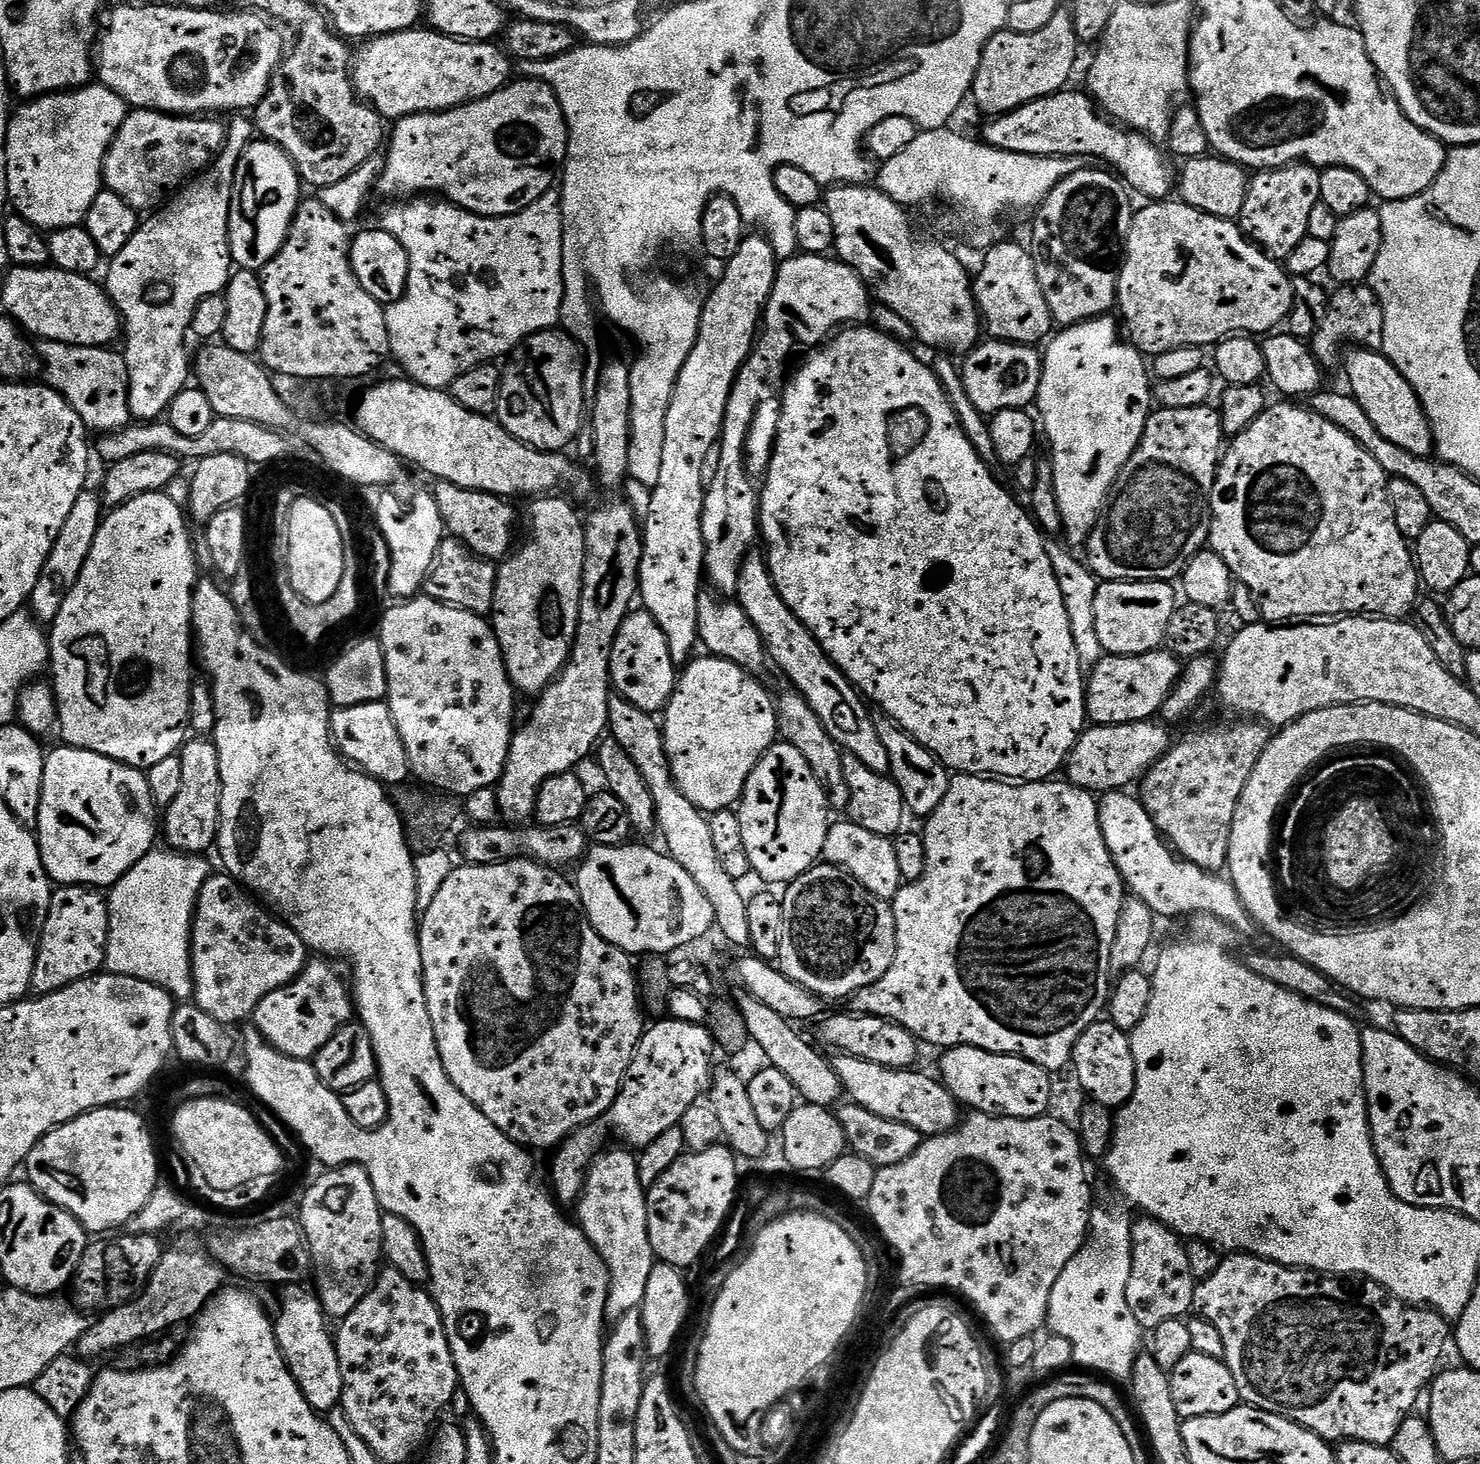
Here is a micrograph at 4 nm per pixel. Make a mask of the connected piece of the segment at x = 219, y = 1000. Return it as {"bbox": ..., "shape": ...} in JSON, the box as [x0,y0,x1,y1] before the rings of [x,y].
{"bbox":[192,874,310,1026],"shape":[[[216,874],[209,875],[208,881],[202,886],[200,897],[196,903],[196,917],[192,919],[192,995],[194,997],[194,1003],[202,1010],[206,1010],[206,1014],[210,1014],[210,1018],[214,1018],[226,1026],[233,1026],[232,1024],[240,1024],[243,1020],[247,1021],[249,1017],[251,1017],[253,1010],[258,1006],[258,1002],[262,1002],[262,998],[266,998],[266,994],[274,994],[274,990],[285,988],[286,985],[292,983],[293,980],[297,980],[300,973],[303,972],[305,964],[307,964],[310,959],[310,950],[289,924],[285,924],[283,920],[273,915],[267,907],[257,903],[257,901],[245,891],[239,880],[227,874],[219,875],[220,876],[216,876]]]}

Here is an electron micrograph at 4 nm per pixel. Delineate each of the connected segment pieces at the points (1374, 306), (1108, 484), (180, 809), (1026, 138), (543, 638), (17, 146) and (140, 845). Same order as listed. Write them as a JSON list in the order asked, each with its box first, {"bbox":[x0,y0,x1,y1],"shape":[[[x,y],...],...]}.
[{"bbox":[1310,283,1384,369],"shape":[[[1367,283],[1353,284],[1351,286],[1340,286],[1331,293],[1328,301],[1328,311],[1324,314],[1324,319],[1320,321],[1318,330],[1310,337],[1310,347],[1313,355],[1316,356],[1317,362],[1325,369],[1332,368],[1341,363],[1342,351],[1340,347],[1343,344],[1352,344],[1348,346],[1359,346],[1369,350],[1380,350],[1384,347],[1384,339],[1382,338],[1382,330],[1384,329],[1384,315],[1382,314],[1382,306],[1376,292]]]},{"bbox":[1034,315,1154,546],"shape":[[[1111,315],[1098,316],[1095,320],[1083,320],[1080,324],[1069,324],[1061,327],[1047,341],[1046,347],[1048,349],[1043,349],[1042,352],[1044,376],[1040,379],[1040,393],[1036,395],[1034,404],[1035,407],[1040,407],[1038,420],[1042,425],[1043,435],[1044,432],[1048,435],[1048,444],[1052,447],[1052,457],[1050,457],[1052,481],[1054,482],[1054,490],[1058,498],[1058,510],[1064,519],[1063,535],[1066,537],[1067,543],[1072,546],[1075,546],[1074,544],[1080,544],[1080,546],[1087,545],[1088,536],[1094,530],[1094,526],[1100,521],[1100,513],[1104,511],[1108,503],[1109,495],[1112,487],[1116,484],[1118,474],[1124,469],[1126,462],[1130,462],[1130,454],[1134,454],[1134,450],[1144,433],[1146,422],[1154,411],[1154,384],[1150,379],[1149,365],[1146,363],[1145,357],[1139,348],[1128,342],[1120,344],[1120,336],[1116,333],[1116,324],[1112,319]]]},{"bbox":[162,738,222,854],"shape":[[[192,738],[180,749],[182,762],[182,786],[178,798],[162,816],[162,836],[168,839],[169,849],[185,854],[204,854],[217,843],[220,826],[220,803],[222,802],[222,774],[218,762],[218,750],[208,738]]]},{"bbox":[982,90,1174,202],"shape":[[[1061,90],[1052,96],[1043,96],[1041,100],[1015,108],[1005,116],[989,119],[982,135],[983,143],[991,148],[1035,156],[1097,156],[1113,164],[1108,166],[1119,173],[1129,189],[1137,188],[1142,195],[1148,196],[1144,198],[1156,202],[1165,199],[1171,193],[1168,191],[1174,188],[1174,168],[1172,172],[1168,165],[1169,157],[1163,151],[1160,153],[1156,149],[1159,147],[1143,132],[1133,132],[1103,115],[1096,116],[1097,105],[1087,91],[1068,91]]]},{"bbox":[490,494,586,694],"shape":[[[549,494],[543,498],[536,498],[531,501],[532,529],[528,532],[528,544],[522,545],[521,548],[519,545],[519,547],[499,565],[496,578],[496,598],[495,605],[490,613],[490,623],[492,631],[496,634],[496,640],[500,643],[500,649],[504,655],[504,665],[508,671],[508,676],[512,680],[513,685],[515,685],[521,693],[524,691],[539,694],[559,676],[561,670],[564,669],[564,665],[568,663],[569,656],[572,655],[572,645],[576,638],[576,627],[580,621],[580,591],[584,585],[584,529],[586,524],[582,516],[580,520],[579,514],[576,513],[575,506],[571,504],[573,501],[571,499],[568,499],[569,501],[563,500],[560,496],[563,495]]]},{"bbox":[6,82,130,230],"shape":[[[89,82],[82,88],[67,92],[51,92],[48,96],[29,99],[20,109],[11,113],[6,138],[6,182],[8,199],[15,215],[26,218],[36,228],[55,230],[83,225],[90,206],[102,190],[104,159],[130,111],[120,93],[99,82]]]},{"bbox":[34,747,158,890],"shape":[[[59,747],[54,749],[53,752],[51,749],[44,758],[42,802],[40,803],[40,813],[34,825],[34,832],[38,837],[40,857],[44,863],[44,869],[48,871],[48,879],[60,886],[83,886],[93,890],[111,889],[112,885],[117,884],[146,853],[153,851],[155,844],[152,843],[155,842],[156,836],[158,840],[158,809],[152,801],[147,775],[141,769],[131,768],[128,764],[119,764],[116,760],[111,760],[102,754],[91,752],[85,748]]]}]

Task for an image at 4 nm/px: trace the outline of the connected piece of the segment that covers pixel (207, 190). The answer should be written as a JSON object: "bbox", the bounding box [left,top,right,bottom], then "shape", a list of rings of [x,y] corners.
{"bbox":[106,114,258,422],"shape":[[[236,114],[231,117],[228,129],[228,140],[224,143],[224,149],[220,155],[213,160],[210,167],[205,168],[199,176],[195,177],[191,182],[184,185],[179,192],[175,193],[157,211],[155,214],[149,215],[148,220],[137,227],[136,233],[132,235],[126,242],[126,246],[122,246],[122,250],[116,256],[111,257],[108,268],[108,284],[106,283],[106,291],[108,297],[116,304],[116,308],[120,311],[120,319],[122,321],[122,340],[124,347],[122,353],[126,366],[129,370],[129,394],[128,404],[131,412],[131,419],[136,422],[156,422],[167,413],[170,402],[174,402],[174,398],[178,398],[178,394],[182,389],[189,387],[190,384],[190,356],[188,360],[188,348],[184,345],[184,339],[189,339],[192,319],[194,318],[194,310],[198,306],[198,302],[202,302],[204,296],[219,296],[227,288],[229,279],[234,271],[232,255],[230,254],[230,246],[228,245],[228,219],[230,218],[230,210],[232,209],[232,193],[236,190],[238,183],[238,169],[241,167],[244,159],[244,151],[248,149],[248,145],[257,139],[258,133],[255,123],[251,119],[247,120],[247,115]]]}

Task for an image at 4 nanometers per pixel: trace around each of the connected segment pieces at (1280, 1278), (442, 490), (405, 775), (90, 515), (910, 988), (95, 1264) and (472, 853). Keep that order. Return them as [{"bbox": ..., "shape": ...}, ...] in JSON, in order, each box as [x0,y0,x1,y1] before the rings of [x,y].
[{"bbox":[1192,1252,1450,1446],"shape":[[[1233,1252],[1221,1259],[1218,1270],[1214,1270],[1210,1278],[1197,1283],[1192,1312],[1201,1316],[1206,1322],[1210,1322],[1210,1326],[1218,1329],[1218,1334],[1222,1334],[1223,1361],[1227,1364],[1230,1374],[1234,1374],[1234,1382],[1238,1382],[1238,1394],[1245,1405],[1261,1408],[1263,1412],[1273,1412],[1284,1416],[1287,1420],[1293,1420],[1294,1423],[1318,1433],[1329,1442],[1361,1440],[1367,1444],[1388,1446],[1393,1443],[1404,1420],[1415,1409],[1412,1407],[1415,1406],[1420,1391],[1422,1391],[1422,1396],[1437,1375],[1441,1367],[1439,1366],[1440,1359],[1444,1356],[1444,1347],[1447,1344],[1449,1347],[1450,1344],[1450,1324],[1430,1308],[1417,1308],[1411,1304],[1403,1304],[1397,1296],[1388,1293],[1381,1284],[1365,1283],[1364,1292],[1358,1293],[1357,1296],[1352,1292],[1347,1292],[1340,1284],[1343,1283],[1339,1279],[1327,1274],[1310,1272],[1307,1268],[1287,1268],[1273,1260],[1254,1256],[1251,1252]]]},{"bbox":[435,482,516,562],"shape":[[[443,482],[437,483],[435,487],[438,510],[442,514],[449,537],[460,540],[474,555],[491,562],[503,561],[513,551],[512,523],[516,520],[516,512],[508,505],[511,503],[507,499]]]},{"bbox":[330,703,410,786],"shape":[[[387,703],[352,705],[349,708],[337,707],[330,716],[332,738],[340,753],[349,765],[379,780],[385,786],[403,784],[409,779],[410,769],[406,746],[398,734],[392,712]]]},{"bbox":[30,490,106,625],"shape":[[[85,490],[78,494],[78,502],[74,502],[70,515],[66,517],[66,526],[58,530],[58,538],[46,558],[46,566],[42,566],[42,574],[32,591],[30,612],[41,625],[51,625],[52,620],[58,618],[58,610],[62,610],[66,594],[74,590],[74,582],[78,582],[82,566],[86,566],[86,558],[90,558],[90,546],[94,546],[94,538],[98,534],[100,521],[105,512],[106,508],[99,491]]]},{"bbox":[851,774,1126,1074],"shape":[[[956,774],[951,777],[948,793],[942,802],[942,806],[938,806],[938,810],[936,810],[932,816],[927,817],[925,824],[928,825],[922,828],[922,835],[924,837],[924,845],[926,846],[926,870],[922,874],[922,878],[918,878],[917,880],[905,883],[901,886],[896,897],[890,902],[892,905],[892,913],[896,919],[896,953],[894,954],[894,962],[890,966],[890,970],[886,970],[886,974],[878,982],[866,986],[861,992],[851,997],[851,1011],[862,1016],[877,1016],[883,1020],[888,1020],[891,1024],[902,1026],[911,1036],[916,1037],[921,1045],[933,1044],[934,1047],[940,1048],[939,1050],[957,1048],[965,1044],[966,1046],[981,1048],[987,1052],[997,1052],[1003,1056],[1021,1056],[1024,1060],[1034,1062],[1039,1068],[1045,1068],[1049,1074],[1057,1074],[1056,1072],[1062,1071],[1064,1067],[1067,1069],[1069,1065],[1071,1065],[1072,1051],[1078,1042],[1078,1038],[1082,1038],[1084,1031],[1105,1015],[1108,1006],[1108,997],[1110,995],[1110,985],[1114,980],[1112,963],[1110,962],[1110,952],[1114,950],[1118,920],[1124,909],[1124,901],[1126,899],[1124,879],[1120,877],[1120,871],[1117,870],[1116,864],[1112,861],[1110,850],[1106,850],[1106,842],[1102,838],[1100,805],[1097,797],[1093,795],[1093,793],[1086,791],[1085,788],[1079,788],[1060,778],[1037,780],[1035,782],[1005,782],[1000,778],[985,778],[982,776]]]},{"bbox":[70,1235,165,1314],"shape":[[[121,1235],[121,1240],[96,1238],[89,1243],[76,1274],[70,1284],[71,1303],[85,1314],[103,1313],[135,1300],[144,1290],[144,1285],[152,1272],[160,1264],[165,1254],[165,1245],[160,1245],[161,1237]]]},{"bbox":[460,823,590,870],"shape":[[[579,823],[550,826],[549,828],[543,826],[492,827],[496,826],[472,826],[472,829],[461,838],[460,848],[464,851],[464,856],[468,859],[465,861],[469,865],[505,864],[508,860],[525,856],[553,870],[565,870],[564,868],[570,867],[571,864],[572,867],[579,865],[590,847],[590,841]]]}]

